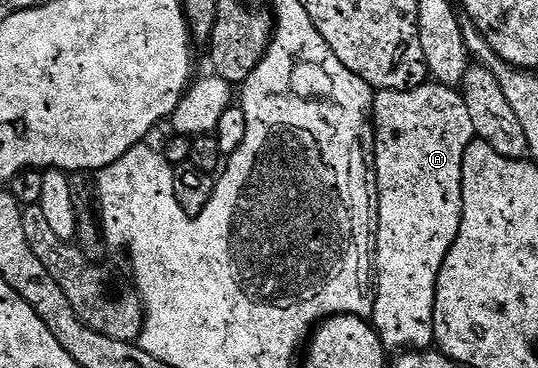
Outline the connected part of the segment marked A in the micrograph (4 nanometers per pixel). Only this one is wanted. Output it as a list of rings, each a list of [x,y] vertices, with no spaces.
[[[425,83],[413,89],[382,89],[375,94],[372,102],[371,123],[374,130],[374,311],[371,315],[372,326],[382,339],[388,351],[424,351],[435,342],[434,335],[434,303],[436,302],[436,284],[438,271],[458,235],[458,227],[462,223],[462,155],[466,155],[466,147],[476,137],[474,123],[470,123],[470,111],[466,111],[463,92],[451,85]]]

